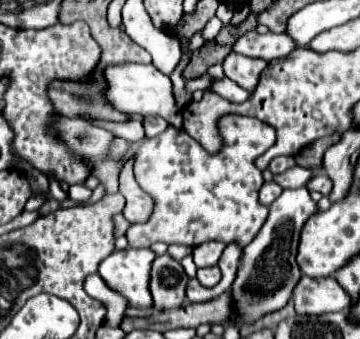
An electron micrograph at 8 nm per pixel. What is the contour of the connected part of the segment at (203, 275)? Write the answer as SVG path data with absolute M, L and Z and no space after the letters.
M219 267L197 269L197 279L203 287L215 287L221 281L221 271L219 271Z

